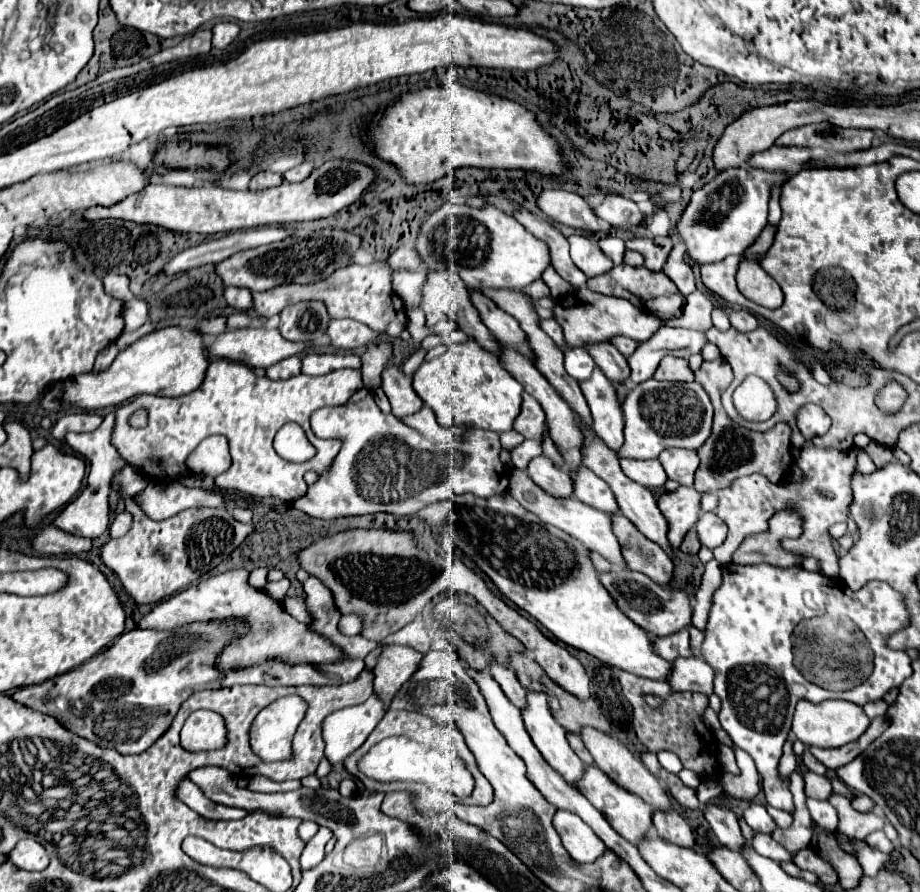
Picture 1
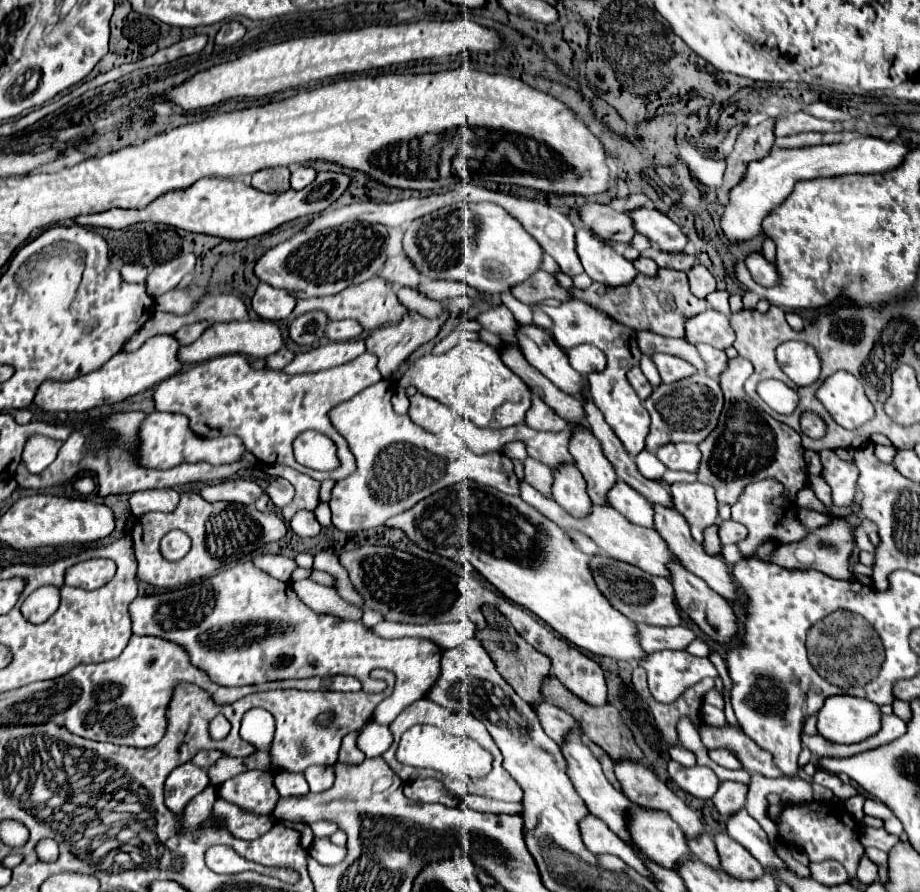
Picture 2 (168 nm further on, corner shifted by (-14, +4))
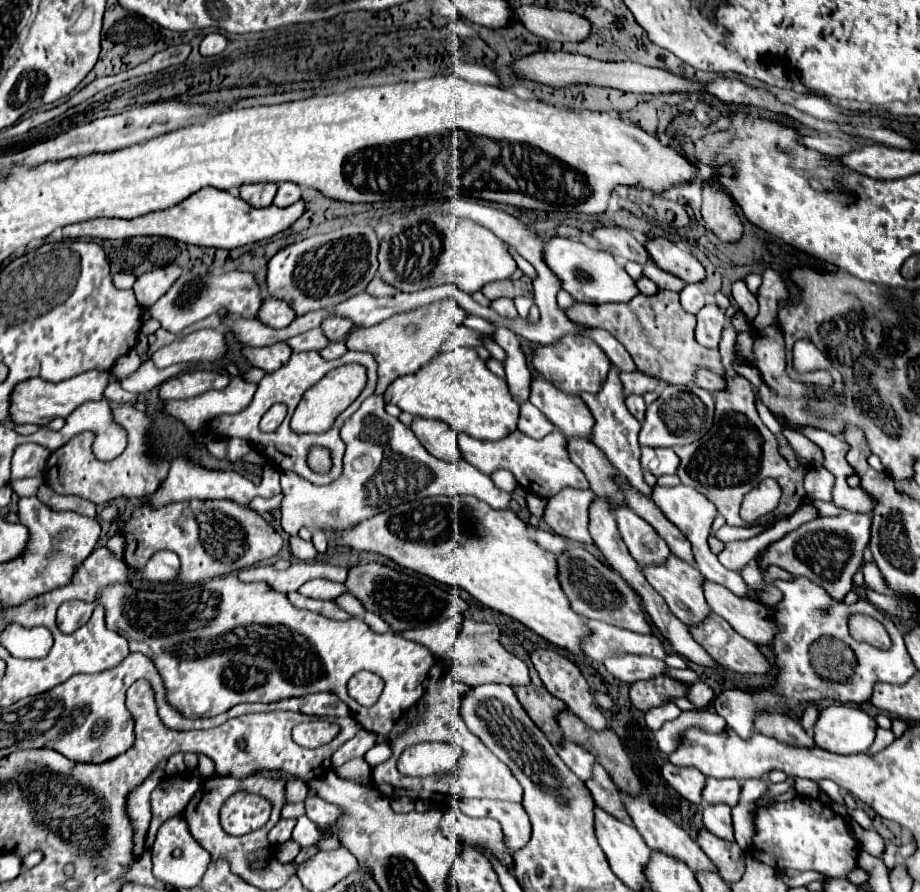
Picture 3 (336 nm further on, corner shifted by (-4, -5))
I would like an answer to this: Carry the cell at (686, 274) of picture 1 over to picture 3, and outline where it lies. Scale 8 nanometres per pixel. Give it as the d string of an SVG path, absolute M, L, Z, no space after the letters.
M686 284L684 290L680 292L680 304L686 312L698 314L698 310L702 310L702 306L706 304L706 296L698 288L698 284Z

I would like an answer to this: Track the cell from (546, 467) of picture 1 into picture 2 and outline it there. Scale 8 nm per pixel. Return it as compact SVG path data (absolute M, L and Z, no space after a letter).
M560 465L554 471L552 495L556 503L566 509L574 517L588 517L592 509L592 501L586 493L586 481L576 465Z

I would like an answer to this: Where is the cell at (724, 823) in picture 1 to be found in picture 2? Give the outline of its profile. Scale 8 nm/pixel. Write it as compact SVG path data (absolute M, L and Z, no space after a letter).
M722 781L716 795L712 797L716 809L720 811L722 817L730 817L736 811L740 811L746 803L746 793L748 793L748 785L746 783L738 783L738 781Z

